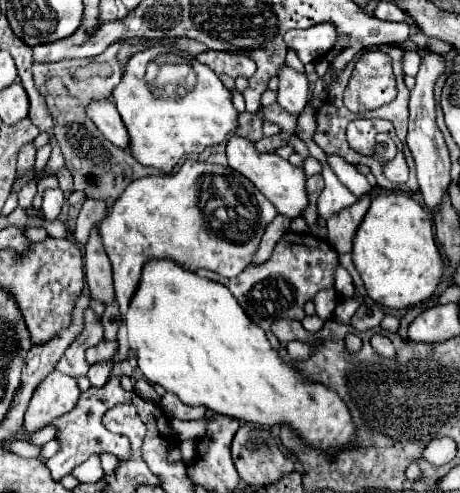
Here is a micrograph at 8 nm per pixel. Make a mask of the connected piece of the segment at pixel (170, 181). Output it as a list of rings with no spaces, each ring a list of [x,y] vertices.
[[[187,159],[181,165],[181,169],[173,175],[151,175],[129,183],[121,199],[117,199],[115,205],[107,211],[107,215],[97,223],[97,231],[103,241],[105,253],[109,255],[113,265],[115,295],[123,317],[131,301],[131,295],[139,283],[141,267],[151,257],[173,259],[189,271],[205,267],[223,277],[237,277],[251,263],[259,247],[261,235],[265,231],[265,225],[269,225],[277,215],[273,203],[263,193],[259,193],[259,199],[255,199],[253,207],[247,207],[239,201],[239,209],[235,209],[237,219],[227,225],[227,239],[215,233],[201,233],[201,167],[205,167],[205,163]]]

